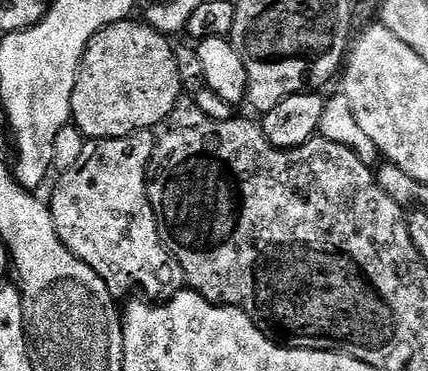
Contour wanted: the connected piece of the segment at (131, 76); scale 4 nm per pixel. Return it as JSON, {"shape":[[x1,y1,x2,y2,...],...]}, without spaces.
{"shape":[[144,21,113,23,105,27,87,45,81,68,77,71,75,89,71,97,72,126,81,130,86,140,114,139,136,131,156,128,177,106,183,95,181,78,173,56,174,44]]}

